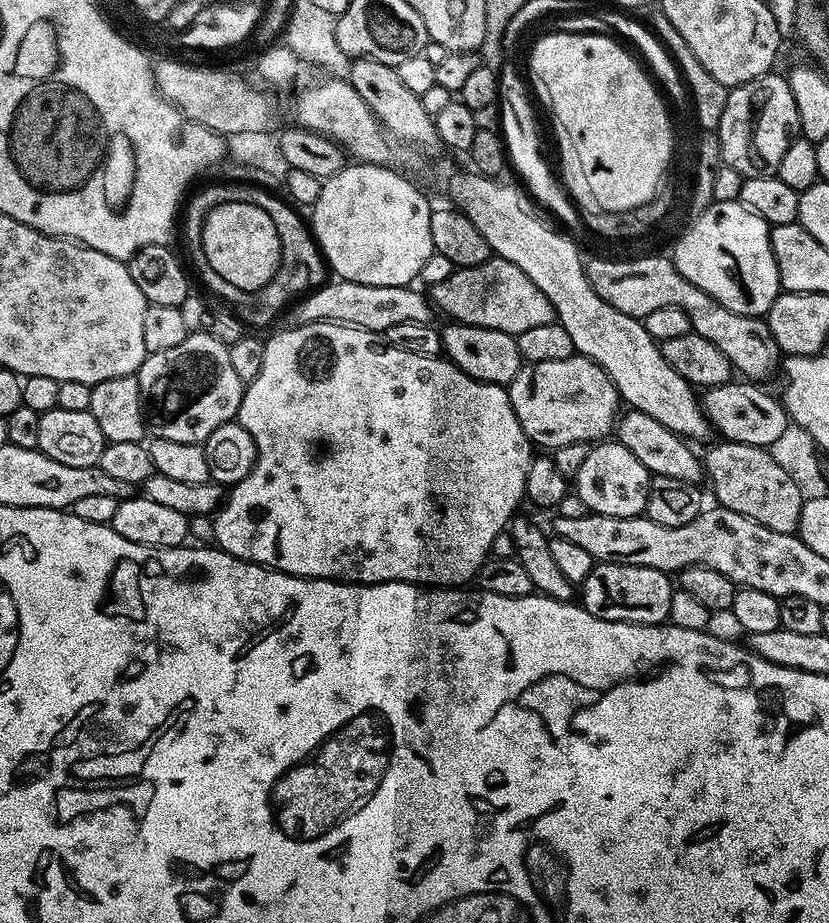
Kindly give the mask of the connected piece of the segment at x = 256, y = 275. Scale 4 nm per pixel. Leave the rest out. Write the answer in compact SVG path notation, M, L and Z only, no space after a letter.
M226 202L214 204L207 209L204 216L204 225L200 228L200 248L204 251L204 260L208 268L220 280L225 280L232 288L240 292L255 294L260 292L280 265L280 243L278 242L278 230L274 230L274 221L270 214L250 202Z

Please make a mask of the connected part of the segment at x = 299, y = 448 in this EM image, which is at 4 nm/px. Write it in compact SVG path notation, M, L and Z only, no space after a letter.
M321 322L319 324L296 324L292 328L284 328L281 332L276 332L272 337L264 340L264 353L262 354L262 370L258 370L258 378L246 385L244 397L240 403L238 422L254 438L256 447L256 464L242 478L242 482L231 485L226 499L220 505L214 516L214 540L224 551L237 556L239 560L249 560L252 564L263 564L265 568L277 568L279 572L285 572L291 576L307 576L313 580L338 580L345 584L385 584L386 582L402 582L403 584L419 584L421 586L435 586L438 588L459 589L469 580L475 581L476 573L485 560L489 559L492 551L494 538L502 534L511 525L513 516L517 515L516 508L521 503L525 503L526 495L526 470L530 470L530 462L534 455L534 445L522 430L518 418L514 414L514 406L508 397L507 387L498 384L487 384L481 380L470 378L457 364L453 364L447 358L440 356L423 356L422 354L410 354L403 350L394 350L394 346L387 344L377 333L365 328L354 328L351 324L329 324Z

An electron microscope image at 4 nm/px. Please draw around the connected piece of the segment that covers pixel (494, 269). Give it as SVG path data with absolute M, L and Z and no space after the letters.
M498 255L469 268L456 268L446 282L431 285L430 303L437 313L445 312L449 321L473 324L490 330L502 330L517 337L522 330L553 323L554 313L550 298L514 266Z

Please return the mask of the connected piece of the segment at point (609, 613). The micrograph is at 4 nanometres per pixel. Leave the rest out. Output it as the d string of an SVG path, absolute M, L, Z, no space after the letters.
M597 563L584 579L582 591L582 606L594 618L627 624L663 624L670 614L674 580L669 573L650 566Z

